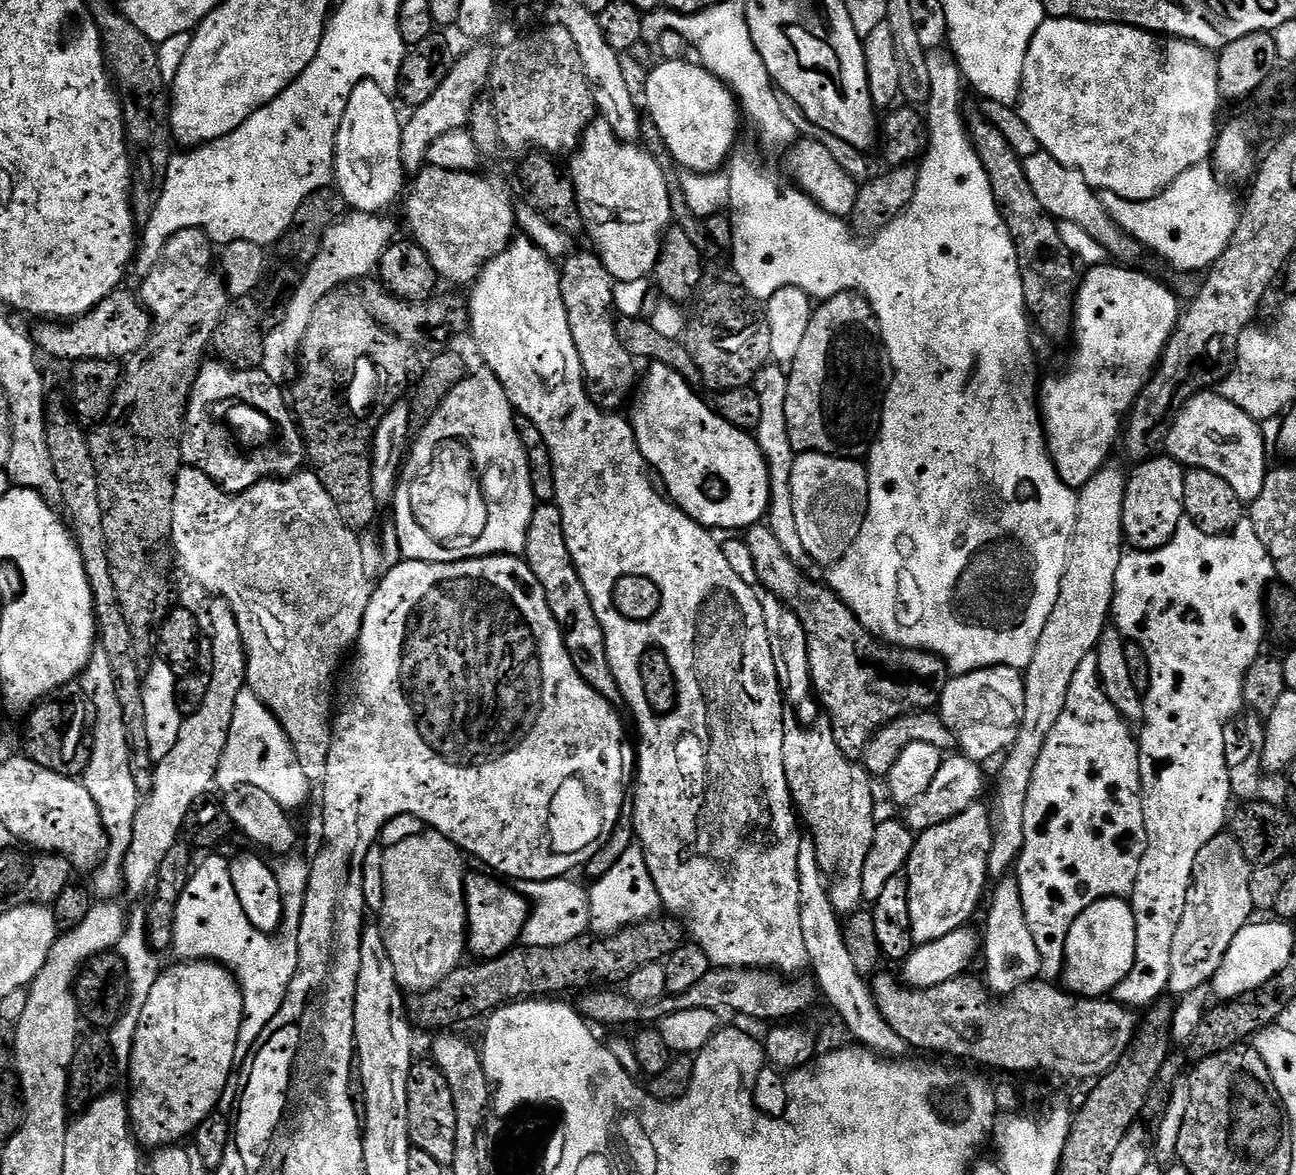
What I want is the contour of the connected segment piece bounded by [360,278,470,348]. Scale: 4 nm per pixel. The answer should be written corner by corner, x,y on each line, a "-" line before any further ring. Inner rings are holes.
366,278
361,281
360,297
368,312
388,332
392,332
400,341
406,342
415,348
422,348
429,336
430,331
438,332
444,330
462,330
469,327
470,317
467,303
461,296
439,293
429,301
404,300
384,290
382,283
376,278

